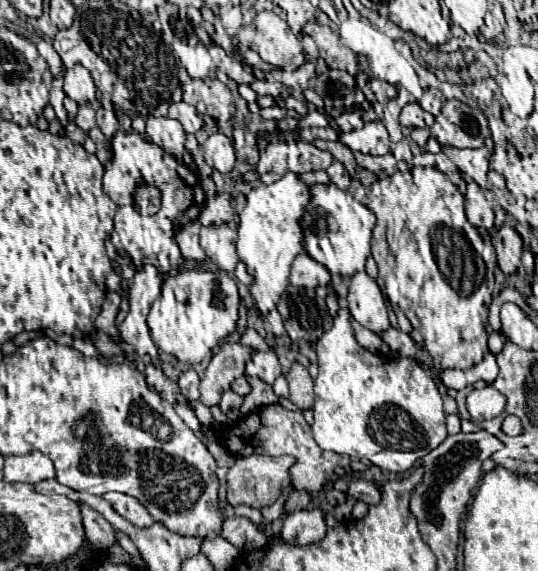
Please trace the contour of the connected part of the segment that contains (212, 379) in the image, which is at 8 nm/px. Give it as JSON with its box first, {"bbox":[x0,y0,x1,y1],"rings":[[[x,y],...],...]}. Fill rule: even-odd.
{"bbox":[201,342,251,406],"rings":[[[223,342],[219,352],[211,358],[205,376],[201,378],[201,402],[205,406],[215,406],[221,394],[231,388],[231,382],[245,372],[245,362],[251,348],[239,342]]]}

